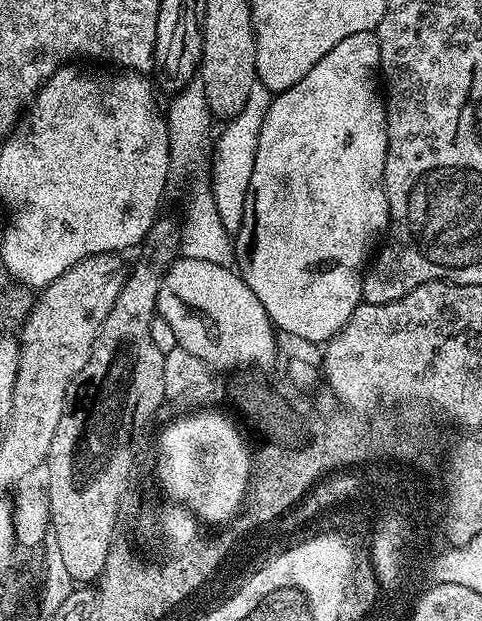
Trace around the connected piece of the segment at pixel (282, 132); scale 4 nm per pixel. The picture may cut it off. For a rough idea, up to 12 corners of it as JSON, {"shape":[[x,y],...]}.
{"shape":[[379,35],[272,96],[234,234],[325,343],[391,212]]}

